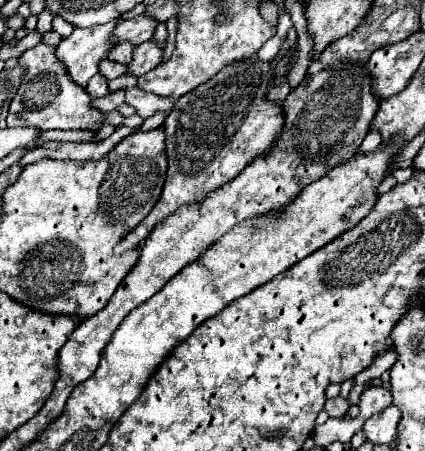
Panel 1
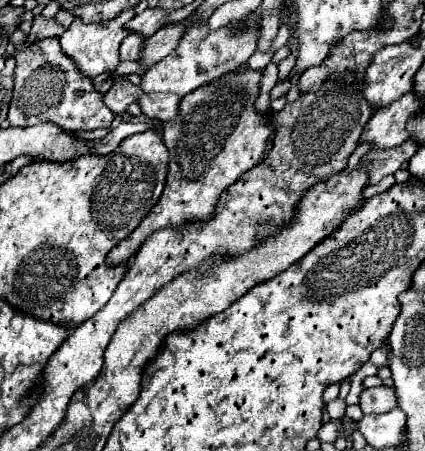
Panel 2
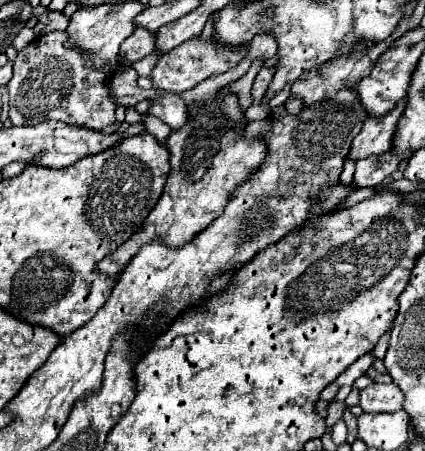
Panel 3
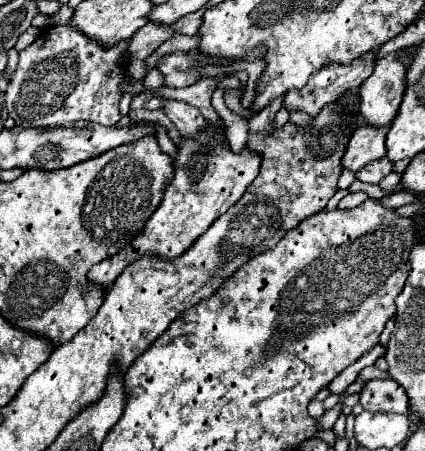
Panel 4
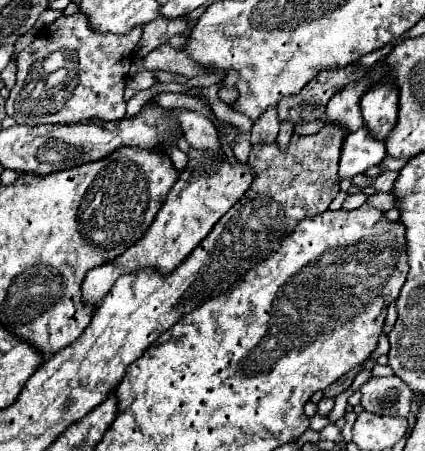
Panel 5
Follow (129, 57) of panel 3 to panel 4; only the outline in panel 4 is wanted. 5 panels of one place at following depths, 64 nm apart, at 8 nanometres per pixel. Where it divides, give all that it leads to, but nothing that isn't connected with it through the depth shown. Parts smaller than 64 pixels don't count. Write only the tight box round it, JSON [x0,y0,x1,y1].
[128,22,172,60]

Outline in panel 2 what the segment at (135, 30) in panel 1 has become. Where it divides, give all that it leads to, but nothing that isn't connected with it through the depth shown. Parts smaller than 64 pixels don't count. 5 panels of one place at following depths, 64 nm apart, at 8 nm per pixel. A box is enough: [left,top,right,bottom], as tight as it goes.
[126,8,170,38]

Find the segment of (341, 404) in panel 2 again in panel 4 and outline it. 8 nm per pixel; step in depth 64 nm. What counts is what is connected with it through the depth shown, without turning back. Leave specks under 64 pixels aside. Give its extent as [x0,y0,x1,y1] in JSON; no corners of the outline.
[320,404,342,430]

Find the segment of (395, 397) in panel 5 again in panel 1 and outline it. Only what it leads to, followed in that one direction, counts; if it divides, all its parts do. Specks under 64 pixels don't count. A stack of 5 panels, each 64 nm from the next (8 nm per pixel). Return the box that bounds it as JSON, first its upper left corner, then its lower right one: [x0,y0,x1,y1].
[358,386,392,420]

